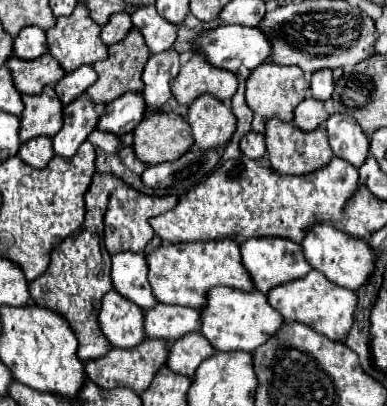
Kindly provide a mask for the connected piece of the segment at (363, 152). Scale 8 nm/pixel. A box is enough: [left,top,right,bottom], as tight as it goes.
[325,114,369,168]

